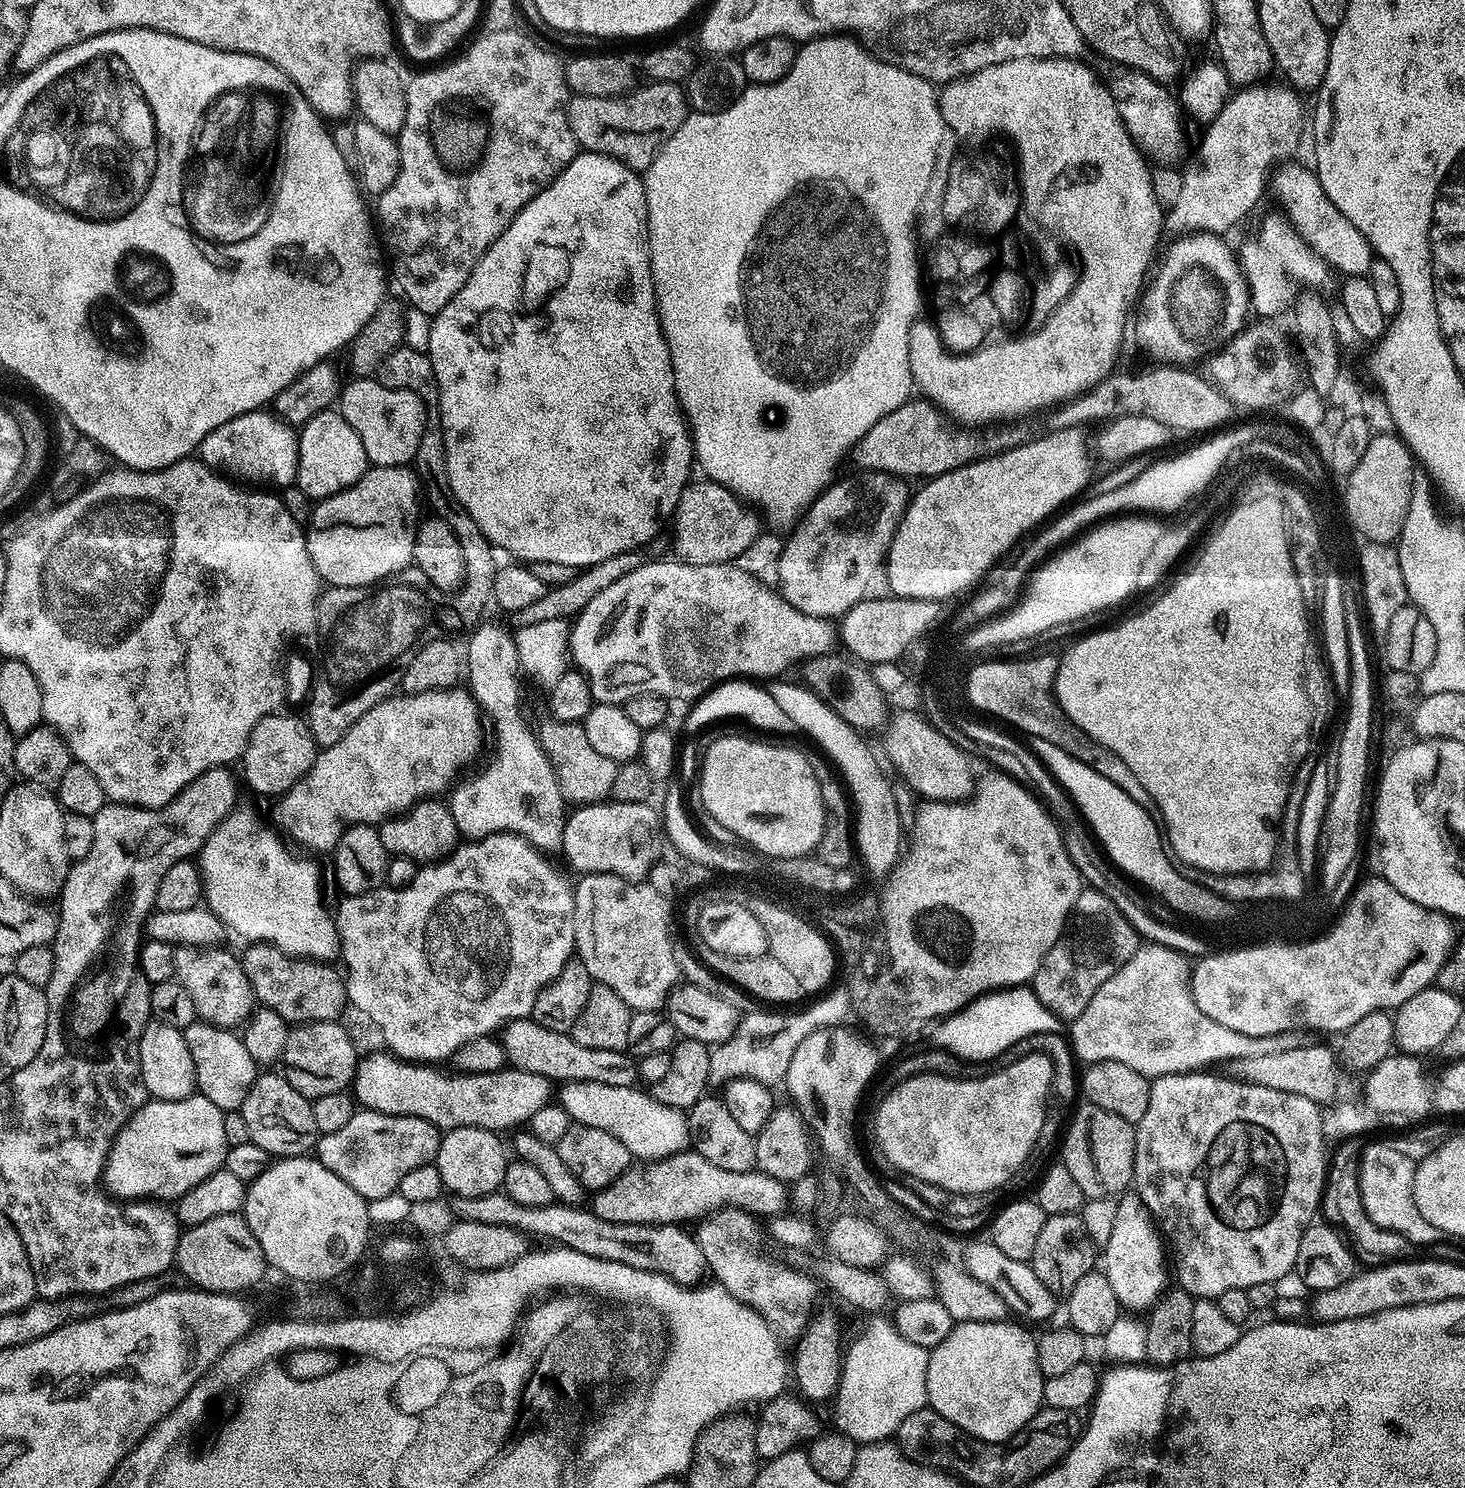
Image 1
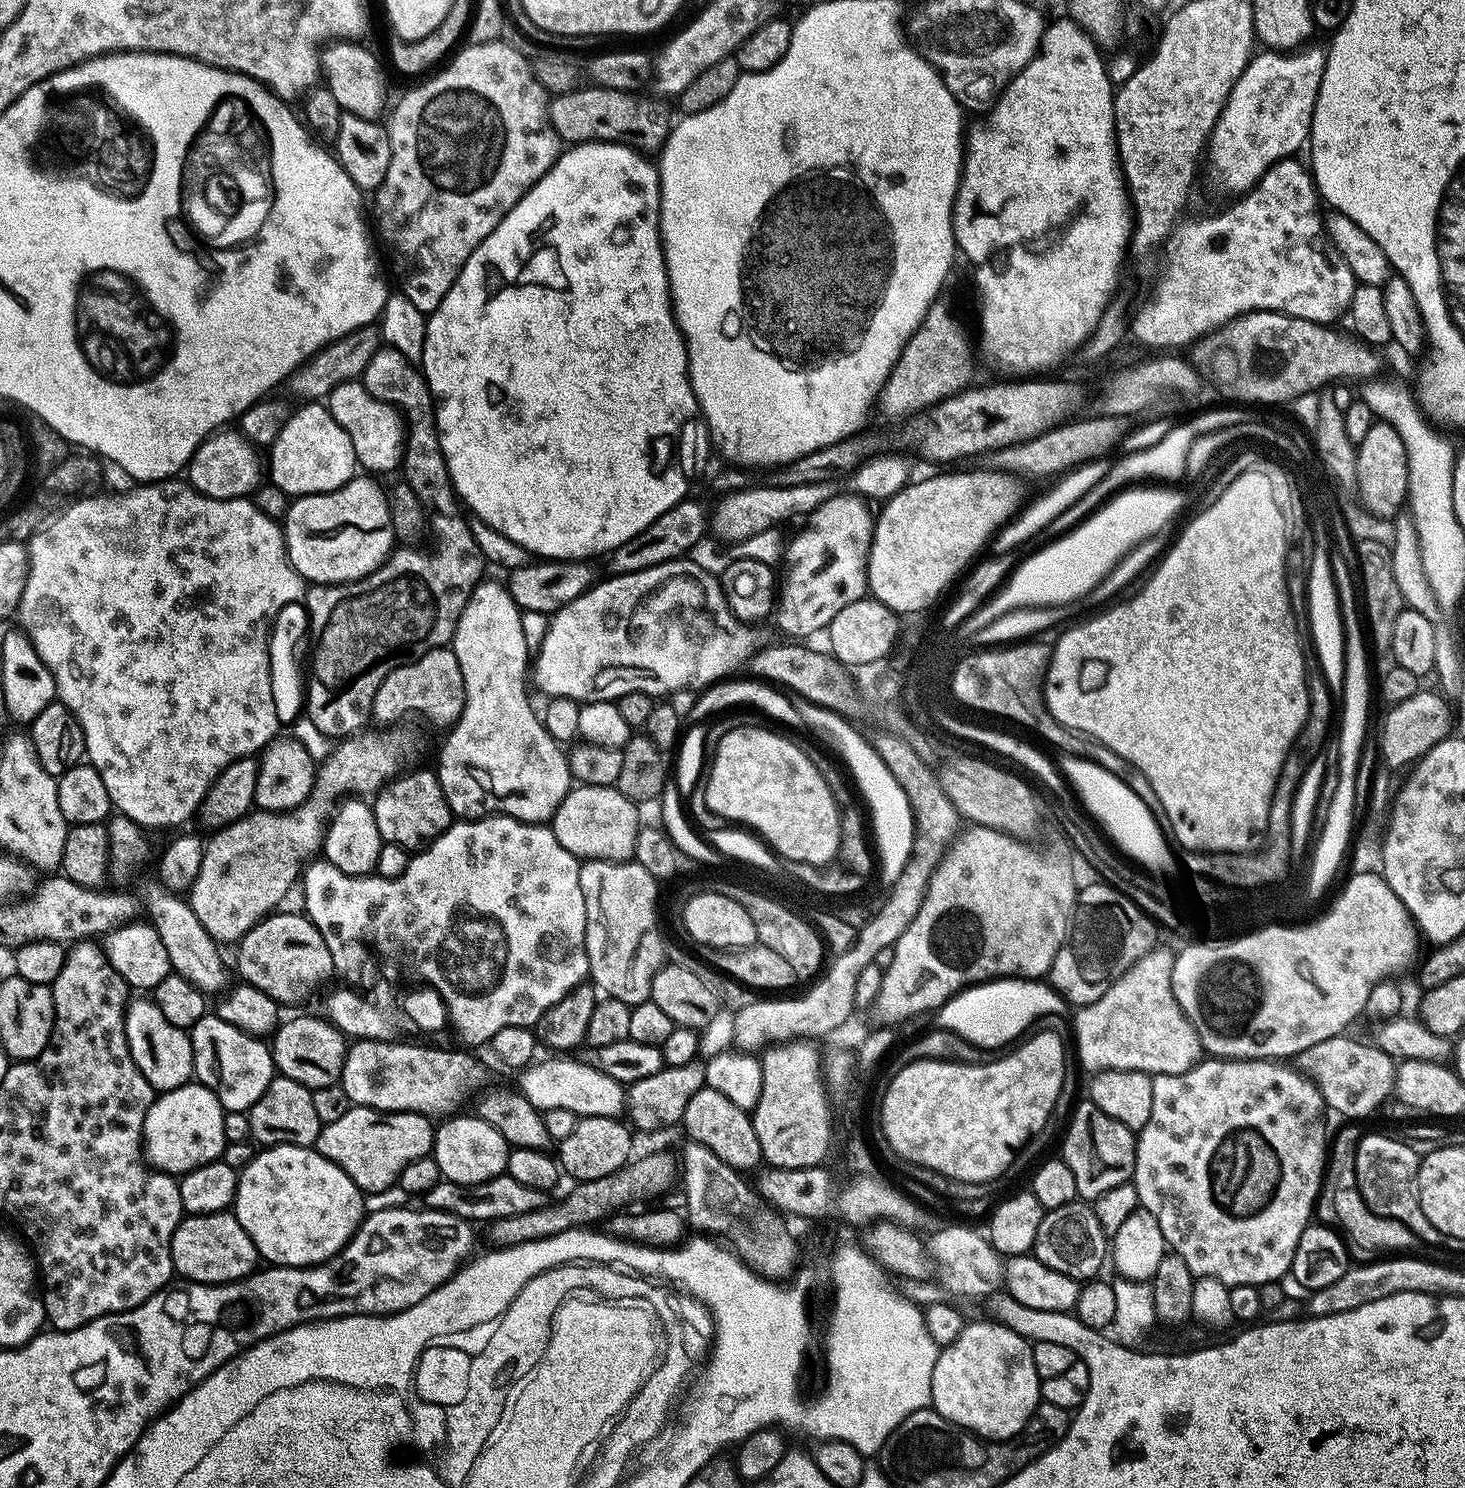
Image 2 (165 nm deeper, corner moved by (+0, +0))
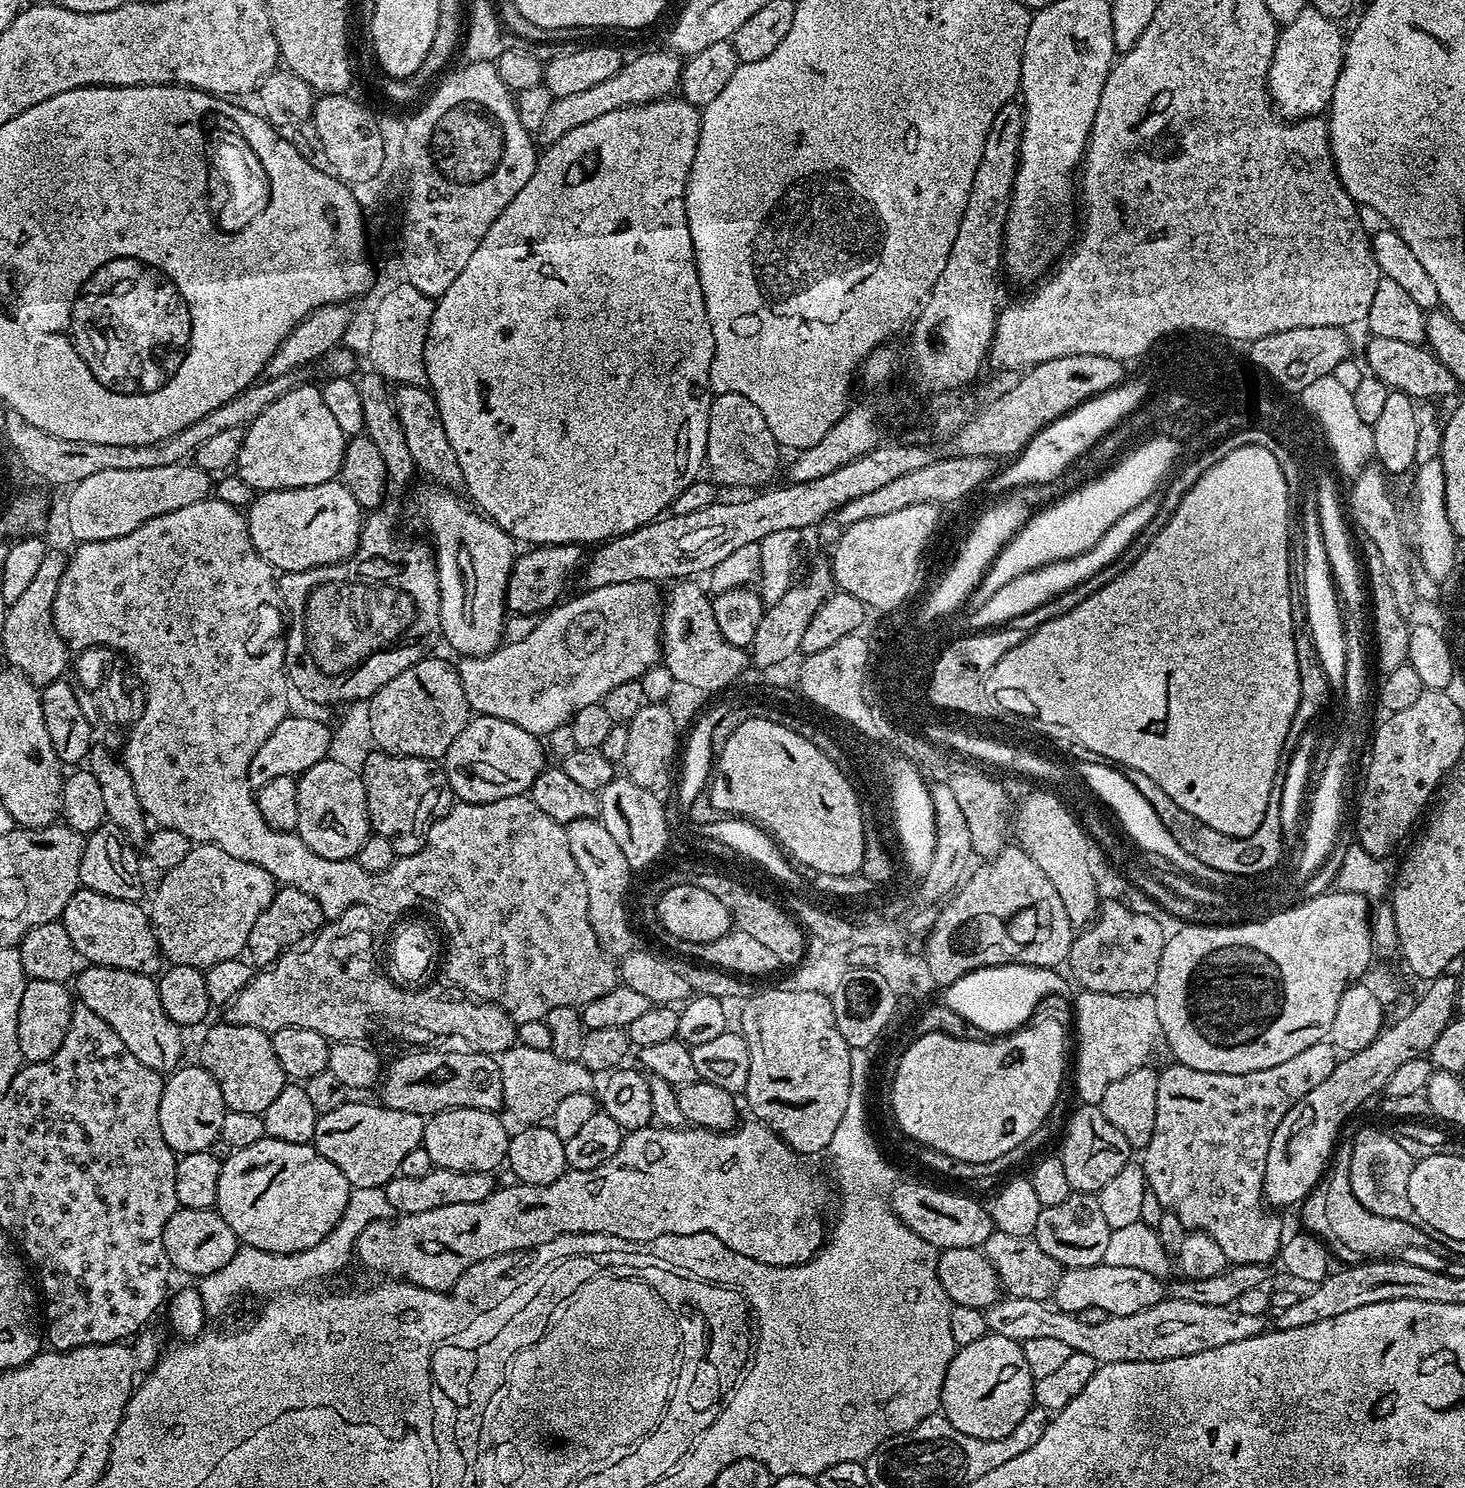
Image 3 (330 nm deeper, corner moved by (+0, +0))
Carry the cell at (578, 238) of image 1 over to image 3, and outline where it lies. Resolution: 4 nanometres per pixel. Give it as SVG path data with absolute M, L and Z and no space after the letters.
M665 98L649 104L635 104L629 108L610 110L610 114L602 114L602 118L594 118L594 122L586 122L586 126L578 126L574 130L570 130L570 134L558 138L558 142L547 145L539 153L536 169L530 178L530 182L526 182L526 186L522 186L522 190L518 190L514 202L510 202L510 206L506 206L506 210L502 210L498 222L494 222L494 226L490 226L490 230L486 230L486 238L482 238L478 250L474 250L470 262L466 262L466 270L462 270L462 274L458 274L454 286L450 286L450 290L446 290L446 294L435 301L435 310L432 322L429 325L424 350L427 387L436 398L440 416L443 418L444 429L447 432L450 445L456 451L458 465L462 468L463 487L468 488L469 493L467 492L467 495L470 497L471 503L483 512L489 520L511 534L513 540L517 542L529 540L527 543L532 546L543 546L545 544L599 545L601 542L607 542L617 536L625 536L627 532L638 530L642 526L652 523L653 520L663 517L690 483L688 471L692 468L692 452L688 449L687 432L704 434L709 431L710 381L712 379L712 359L716 353L716 343L702 294L700 275L696 269L696 251L690 236L686 202L684 201L684 196L688 193L688 176L692 173L692 164L696 161L696 151L700 141L701 117L701 109L697 108L695 104L691 104L689 100Z

